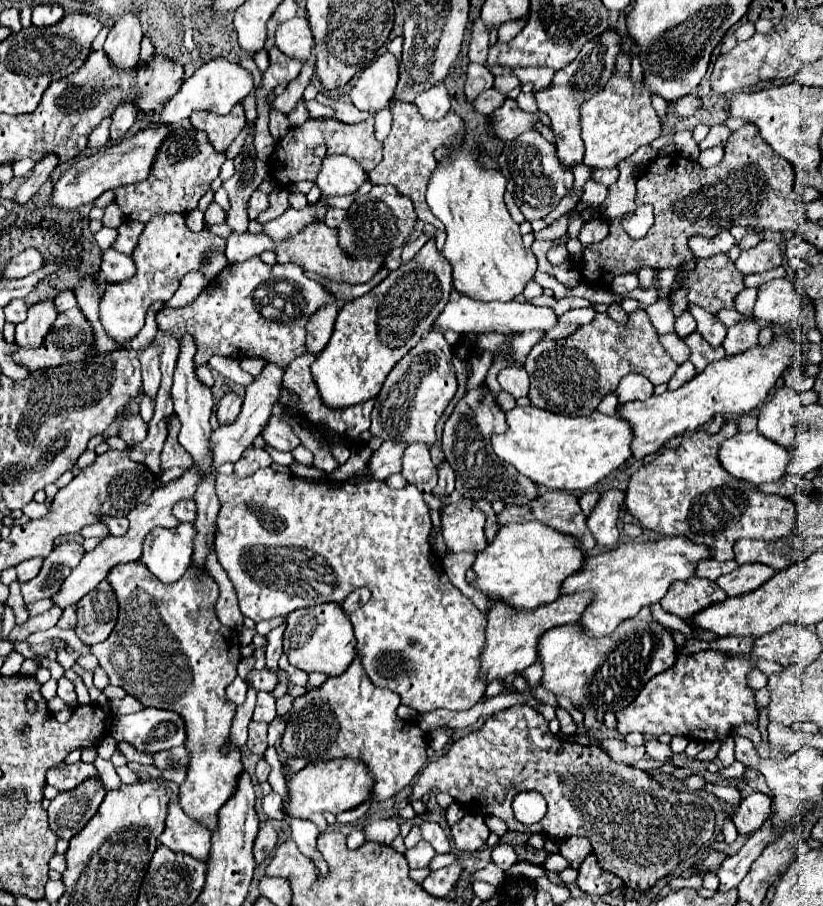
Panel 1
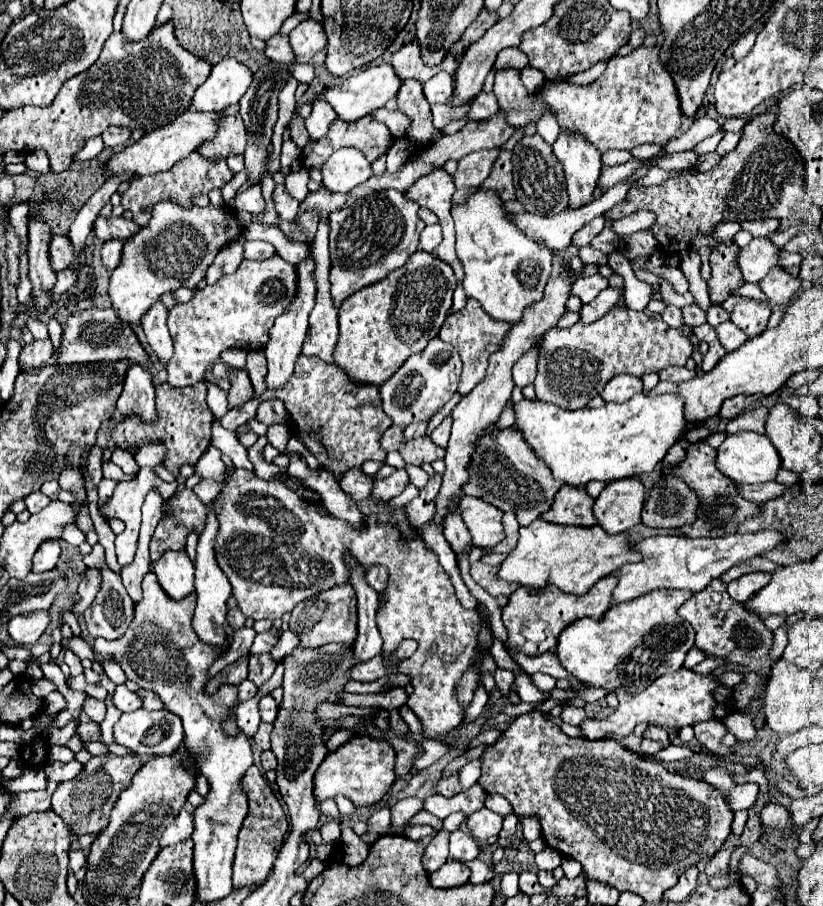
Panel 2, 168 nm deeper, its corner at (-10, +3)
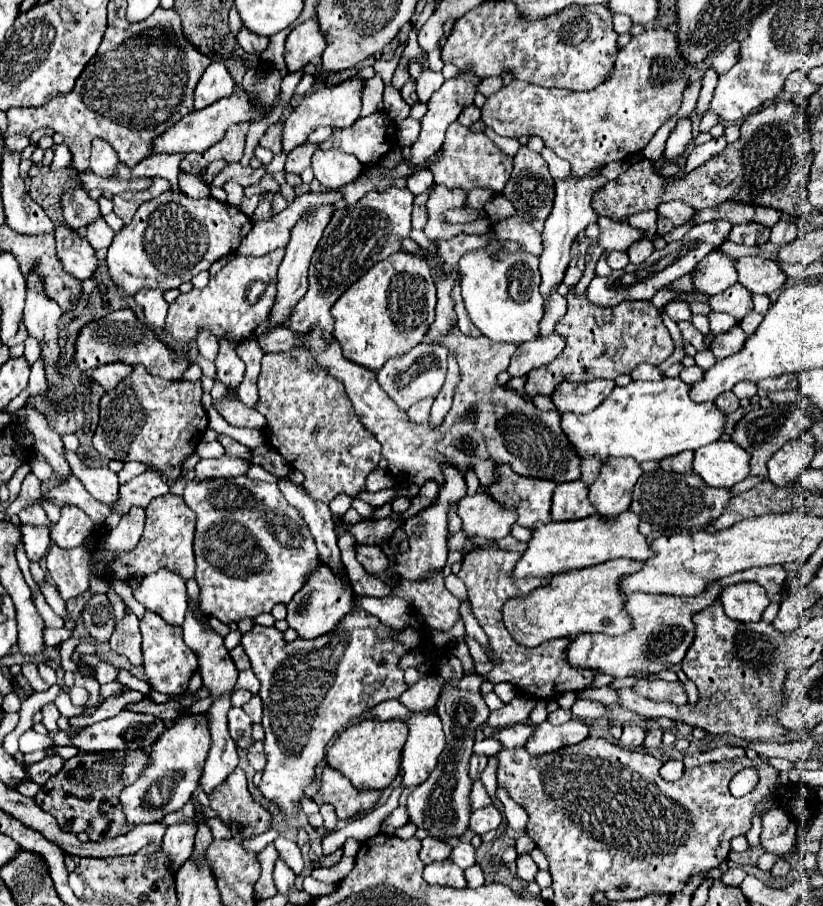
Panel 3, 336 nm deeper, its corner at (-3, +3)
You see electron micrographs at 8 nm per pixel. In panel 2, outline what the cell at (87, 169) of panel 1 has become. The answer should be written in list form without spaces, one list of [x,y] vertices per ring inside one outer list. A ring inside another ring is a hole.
[[[185,112],[183,116],[179,116],[175,122],[165,124],[161,128],[151,130],[149,134],[145,134],[141,140],[137,140],[135,144],[123,148],[121,152],[117,152],[103,168],[103,174],[107,178],[113,176],[121,176],[121,174],[137,174],[137,176],[153,176],[165,170],[171,170],[175,166],[177,160],[181,160],[183,156],[191,154],[193,150],[199,148],[199,144],[203,144],[203,140],[209,140],[211,134],[215,134],[215,124],[217,118],[221,114],[213,114],[213,112]]]

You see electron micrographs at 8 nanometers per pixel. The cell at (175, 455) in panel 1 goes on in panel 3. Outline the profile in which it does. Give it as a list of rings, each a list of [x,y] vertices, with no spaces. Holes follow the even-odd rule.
[[[136,364],[130,376],[100,398],[100,422],[92,446],[108,460],[138,460],[162,470],[168,478],[178,478],[180,464],[196,450],[208,426],[208,416],[200,398],[200,380],[194,384],[186,380],[166,382]]]

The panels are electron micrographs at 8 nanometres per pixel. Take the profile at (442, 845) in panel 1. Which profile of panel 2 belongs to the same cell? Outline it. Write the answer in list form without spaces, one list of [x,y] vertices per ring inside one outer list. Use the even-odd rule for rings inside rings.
[[[461,830],[451,832],[449,850],[451,850],[451,858],[453,858],[453,860],[461,860],[461,862],[473,860],[473,858],[477,858],[477,854],[479,854],[477,842],[475,842],[469,834],[465,834],[465,832],[461,832]]]

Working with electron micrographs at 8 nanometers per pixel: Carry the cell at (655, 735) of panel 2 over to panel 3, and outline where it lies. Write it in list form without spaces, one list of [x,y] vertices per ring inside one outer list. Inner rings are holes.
[[[628,724],[624,726],[624,734],[620,738],[620,744],[626,746],[626,748],[640,748],[642,742],[646,738],[646,732],[640,728],[640,726],[634,726],[634,724]]]

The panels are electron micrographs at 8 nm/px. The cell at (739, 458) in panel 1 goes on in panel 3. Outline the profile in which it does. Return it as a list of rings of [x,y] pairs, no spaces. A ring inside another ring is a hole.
[[[712,442],[694,452],[694,472],[716,488],[730,488],[748,476],[748,452],[734,442]]]

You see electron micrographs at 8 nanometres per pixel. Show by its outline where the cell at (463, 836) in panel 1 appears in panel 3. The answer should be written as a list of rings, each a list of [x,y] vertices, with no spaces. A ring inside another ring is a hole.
[[[490,804],[486,808],[480,808],[480,810],[474,810],[472,812],[472,818],[470,818],[470,830],[474,830],[476,834],[484,834],[488,830],[496,830],[502,822],[502,814],[500,810]]]

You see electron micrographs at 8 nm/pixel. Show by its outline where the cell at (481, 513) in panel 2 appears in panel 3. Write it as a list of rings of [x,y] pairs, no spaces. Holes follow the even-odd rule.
[[[486,492],[464,496],[460,500],[458,514],[464,522],[462,530],[466,534],[478,534],[492,540],[500,540],[508,536],[512,524],[516,522],[516,512],[498,504]]]

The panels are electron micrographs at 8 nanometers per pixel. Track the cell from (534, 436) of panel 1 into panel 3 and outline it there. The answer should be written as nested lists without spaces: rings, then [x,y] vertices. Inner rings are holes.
[[[664,378],[658,382],[630,382],[628,386],[614,388],[606,400],[594,408],[588,414],[562,414],[562,428],[568,440],[572,440],[572,446],[576,448],[580,458],[586,456],[598,456],[602,462],[608,460],[610,456],[622,458],[630,456],[636,462],[646,462],[646,460],[662,460],[666,456],[674,456],[682,450],[696,450],[700,446],[706,446],[710,442],[720,440],[724,432],[724,422],[726,414],[714,404],[714,402],[702,402],[696,404],[688,396],[690,384],[682,382],[680,378]]]

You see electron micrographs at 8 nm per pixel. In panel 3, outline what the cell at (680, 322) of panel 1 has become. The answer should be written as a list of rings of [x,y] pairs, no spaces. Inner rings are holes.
[[[672,302],[672,304],[668,304],[664,310],[666,310],[666,314],[668,314],[674,322],[690,320],[690,318],[692,318],[690,304],[688,304],[688,302]]]

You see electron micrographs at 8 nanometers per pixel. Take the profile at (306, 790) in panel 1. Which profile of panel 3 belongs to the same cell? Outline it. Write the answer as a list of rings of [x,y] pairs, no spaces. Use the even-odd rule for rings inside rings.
[[[366,718],[360,724],[346,728],[334,742],[334,746],[326,752],[326,762],[342,772],[356,788],[386,788],[400,772],[400,756],[402,746],[408,736],[408,722],[402,720],[378,720]]]

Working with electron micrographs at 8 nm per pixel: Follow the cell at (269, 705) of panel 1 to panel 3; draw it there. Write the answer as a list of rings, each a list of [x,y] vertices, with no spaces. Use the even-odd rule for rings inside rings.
[[[254,696],[250,702],[246,702],[244,706],[244,712],[254,720],[254,722],[260,722],[260,718],[262,718],[262,704],[260,704],[260,698],[258,696]]]

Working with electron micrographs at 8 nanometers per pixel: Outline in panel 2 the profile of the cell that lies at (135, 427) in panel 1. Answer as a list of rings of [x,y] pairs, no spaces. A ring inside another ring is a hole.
[[[135,364],[135,368],[127,372],[127,382],[117,400],[117,410],[121,416],[137,416],[145,424],[153,424],[157,420],[155,388],[145,368]]]

